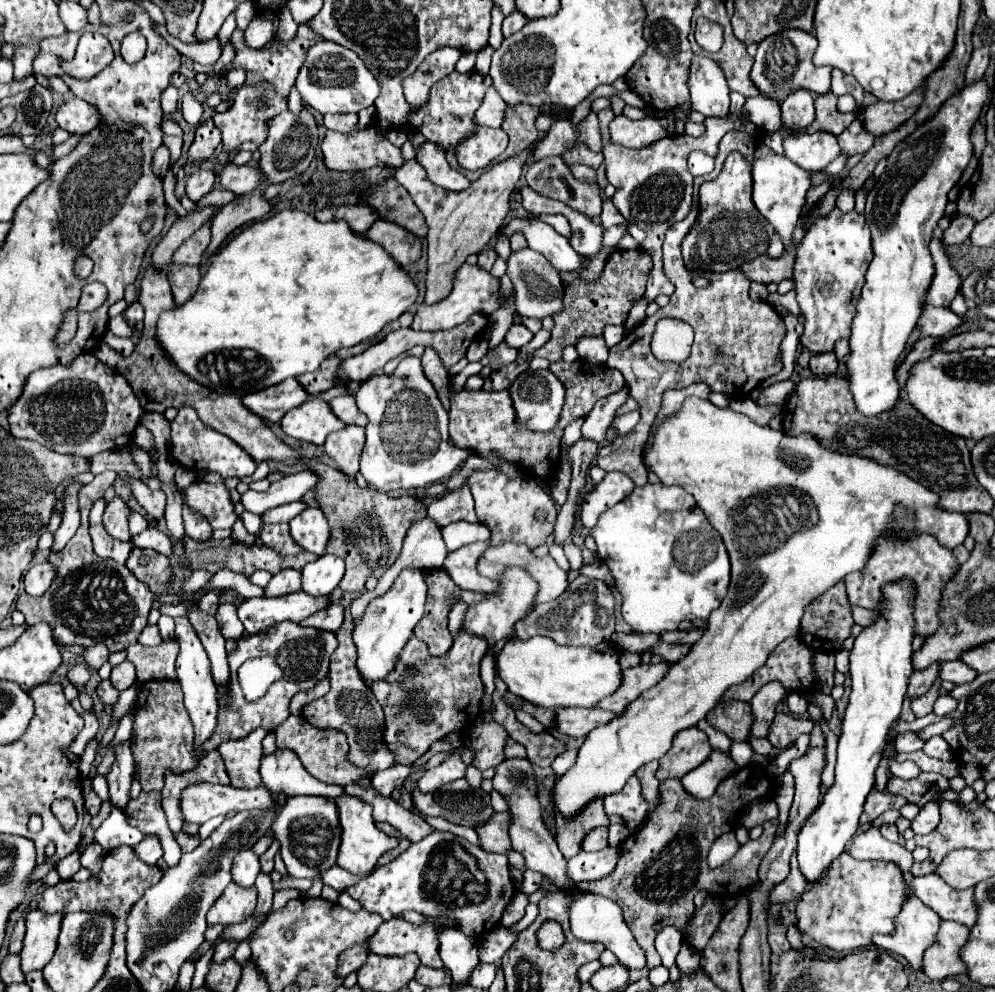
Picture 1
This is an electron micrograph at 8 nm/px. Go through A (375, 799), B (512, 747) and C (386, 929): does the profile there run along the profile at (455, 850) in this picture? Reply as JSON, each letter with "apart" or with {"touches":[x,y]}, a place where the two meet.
{"A":{"touches":[423,838]},"B":"apart","C":{"touches":[442,917]}}

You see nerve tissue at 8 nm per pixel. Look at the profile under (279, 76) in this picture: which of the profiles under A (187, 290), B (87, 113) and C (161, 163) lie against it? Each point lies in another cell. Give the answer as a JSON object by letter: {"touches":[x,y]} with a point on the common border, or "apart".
{"A":"apart","B":"apart","C":"apart"}

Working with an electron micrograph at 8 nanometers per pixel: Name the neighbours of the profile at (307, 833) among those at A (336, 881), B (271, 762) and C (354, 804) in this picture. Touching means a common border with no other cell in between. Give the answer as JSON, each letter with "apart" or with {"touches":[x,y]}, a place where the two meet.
{"A":{"touches":[328,869]},"B":{"touches":[313,795]},"C":{"touches":[341,830]}}

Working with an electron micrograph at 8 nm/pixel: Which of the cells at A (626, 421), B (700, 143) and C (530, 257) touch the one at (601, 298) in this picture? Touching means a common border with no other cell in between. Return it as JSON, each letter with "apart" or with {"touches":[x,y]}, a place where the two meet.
{"A":"apart","B":{"touches":[646,282]},"C":{"touches":[562,301]}}

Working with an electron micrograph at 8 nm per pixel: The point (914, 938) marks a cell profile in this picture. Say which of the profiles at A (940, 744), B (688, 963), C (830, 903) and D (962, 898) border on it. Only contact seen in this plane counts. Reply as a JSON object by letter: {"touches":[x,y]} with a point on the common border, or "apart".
{"A":"apart","B":"apart","C":{"touches":[894,922]},"D":{"touches":[927,906]}}

